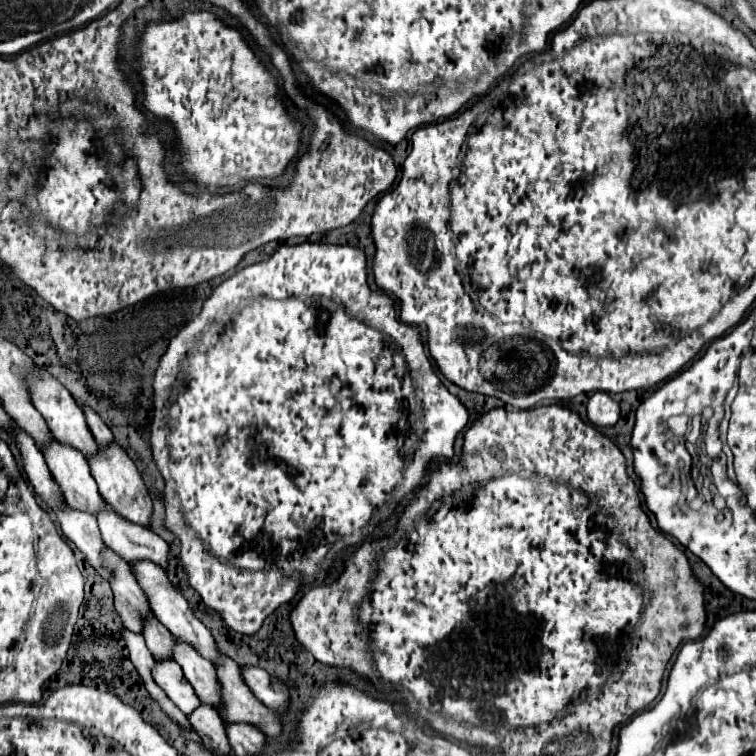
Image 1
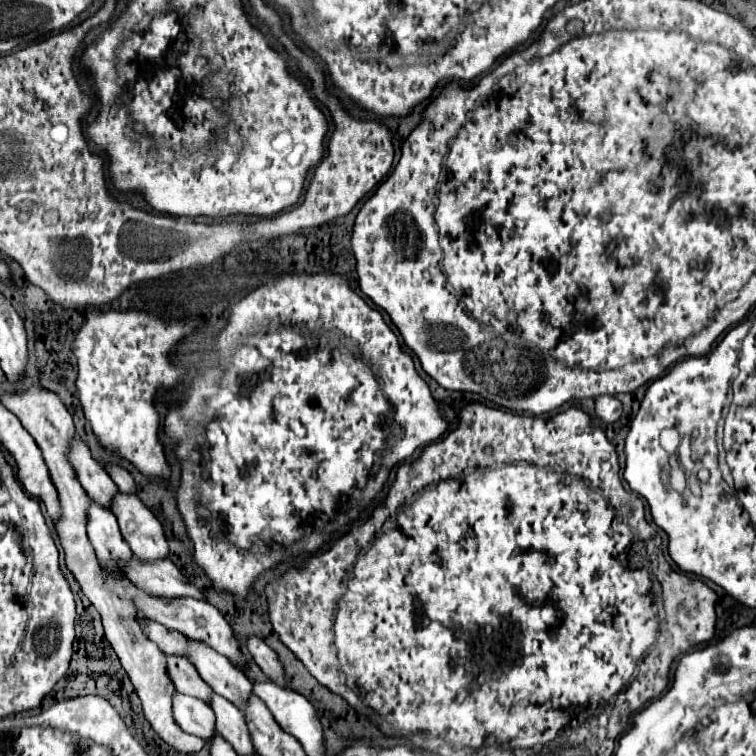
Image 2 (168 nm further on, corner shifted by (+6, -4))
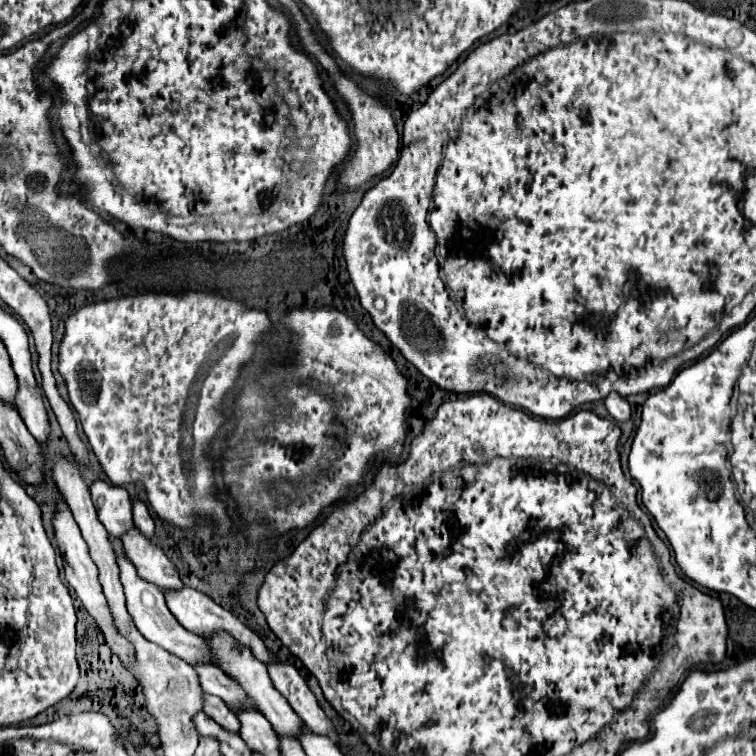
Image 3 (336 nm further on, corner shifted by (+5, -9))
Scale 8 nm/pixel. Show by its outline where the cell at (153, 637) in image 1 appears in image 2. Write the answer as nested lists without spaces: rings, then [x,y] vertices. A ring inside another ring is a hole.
[[[167,656],[167,668],[171,670],[171,680],[175,682],[177,692],[199,698],[205,704],[211,702],[213,690],[203,682],[203,678],[199,678],[199,672],[191,666],[191,662],[187,662],[187,658]]]

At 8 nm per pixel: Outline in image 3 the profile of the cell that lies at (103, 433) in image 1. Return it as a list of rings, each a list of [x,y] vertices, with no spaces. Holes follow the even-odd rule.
[[[132,499],[132,513],[134,513],[134,525],[140,527],[140,531],[146,537],[154,535],[154,521],[148,513],[148,507],[140,499]]]

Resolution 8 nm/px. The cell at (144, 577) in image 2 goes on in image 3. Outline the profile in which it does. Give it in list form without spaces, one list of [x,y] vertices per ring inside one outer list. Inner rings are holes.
[[[182,587],[182,589],[172,589],[172,591],[164,591],[164,597],[166,597],[166,603],[168,603],[168,609],[172,611],[172,615],[178,619],[178,623],[182,623],[188,631],[196,633],[196,635],[212,635],[214,631],[218,629],[224,629],[228,631],[230,635],[234,635],[242,645],[250,647],[252,653],[256,655],[256,659],[260,659],[262,663],[272,663],[276,661],[276,657],[264,647],[262,639],[252,631],[248,629],[246,625],[242,625],[230,611],[222,609],[220,605],[216,605],[208,595],[192,589],[192,587]]]

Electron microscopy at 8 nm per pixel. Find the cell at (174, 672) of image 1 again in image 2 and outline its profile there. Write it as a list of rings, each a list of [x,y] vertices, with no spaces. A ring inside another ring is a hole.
[[[175,694],[175,720],[179,726],[193,736],[203,738],[205,742],[213,740],[217,736],[215,728],[215,712],[205,702],[199,702],[197,698]]]

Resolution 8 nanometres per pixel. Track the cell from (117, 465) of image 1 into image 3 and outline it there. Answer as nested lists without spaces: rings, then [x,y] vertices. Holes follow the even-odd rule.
[[[132,525],[120,539],[124,543],[126,557],[134,563],[142,579],[158,585],[160,589],[182,587],[174,563],[164,555],[162,547],[158,547],[146,535],[140,535],[140,529],[136,525]]]

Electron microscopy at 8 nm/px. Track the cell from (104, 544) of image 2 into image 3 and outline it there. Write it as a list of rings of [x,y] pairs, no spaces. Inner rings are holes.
[[[116,555],[116,563],[120,569],[120,581],[124,585],[124,595],[126,595],[126,605],[128,605],[128,613],[134,619],[134,625],[138,627],[138,631],[152,643],[164,647],[166,651],[178,655],[180,659],[188,661],[188,663],[212,663],[208,659],[208,647],[204,645],[204,639],[186,631],[176,617],[168,611],[166,603],[164,603],[164,595],[160,591],[160,587],[144,581],[138,577],[136,567],[132,565],[132,561],[126,555]]]

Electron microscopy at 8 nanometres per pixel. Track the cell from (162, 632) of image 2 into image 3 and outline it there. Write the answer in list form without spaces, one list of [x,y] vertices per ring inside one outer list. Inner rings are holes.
[[[196,663],[192,667],[198,673],[200,687],[204,693],[220,697],[226,705],[234,703],[242,707],[254,707],[254,703],[244,695],[244,691],[240,691],[240,687],[236,687],[236,683],[232,683],[232,679],[228,679],[218,667],[208,663]]]

